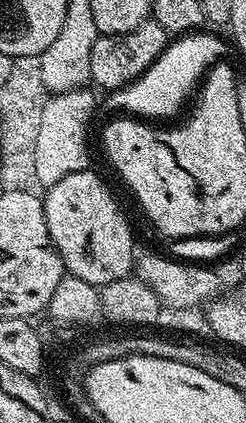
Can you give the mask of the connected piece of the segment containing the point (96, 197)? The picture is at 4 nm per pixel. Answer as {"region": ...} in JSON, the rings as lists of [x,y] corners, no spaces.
{"region":[[[92,169],[71,172],[43,192],[48,236],[67,274],[90,281],[97,289],[115,279],[127,279],[134,267],[132,227],[120,212],[112,191]]]}

